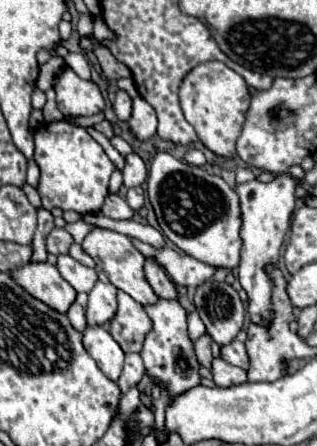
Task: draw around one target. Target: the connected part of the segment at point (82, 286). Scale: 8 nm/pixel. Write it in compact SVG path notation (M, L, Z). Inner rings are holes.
M60 255L58 257L58 263L56 263L56 269L60 271L60 275L76 289L76 291L84 291L88 293L94 283L98 281L98 275L94 269L90 267L84 267L82 263L74 261L70 255Z

